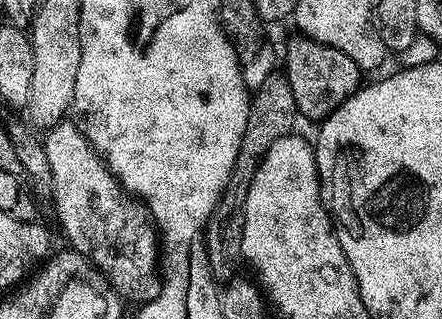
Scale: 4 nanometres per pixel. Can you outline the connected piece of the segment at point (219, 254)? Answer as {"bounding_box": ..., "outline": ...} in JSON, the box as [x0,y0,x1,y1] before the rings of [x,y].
{"bounding_box":[203,75,299,282],"outline":[[[284,75],[269,76],[257,91],[252,93],[249,101],[249,117],[247,130],[243,130],[239,158],[235,158],[235,166],[231,170],[231,178],[221,192],[215,210],[205,223],[203,239],[209,269],[213,279],[228,282],[238,275],[237,267],[243,264],[243,214],[247,202],[247,190],[251,190],[251,182],[255,178],[255,170],[259,170],[261,160],[279,142],[279,138],[290,135],[294,131],[293,123],[299,120],[295,106],[295,94],[291,94],[291,86]]]}

